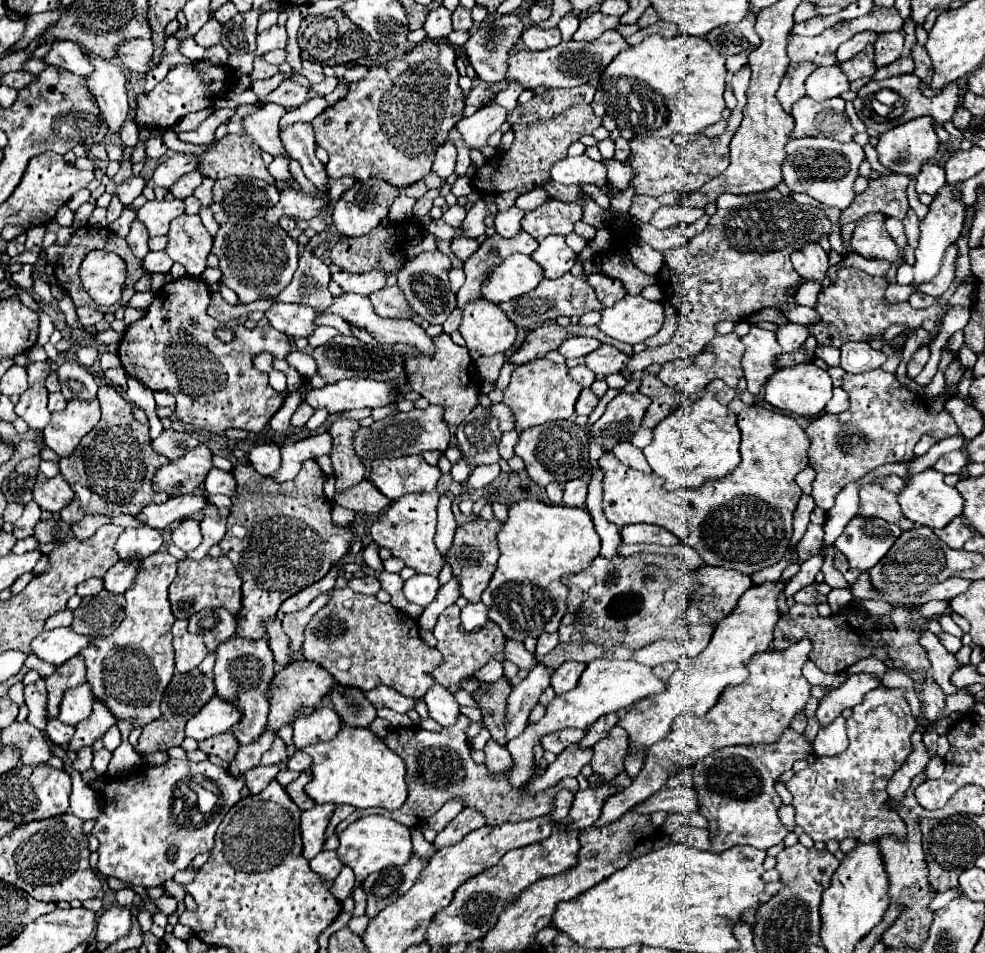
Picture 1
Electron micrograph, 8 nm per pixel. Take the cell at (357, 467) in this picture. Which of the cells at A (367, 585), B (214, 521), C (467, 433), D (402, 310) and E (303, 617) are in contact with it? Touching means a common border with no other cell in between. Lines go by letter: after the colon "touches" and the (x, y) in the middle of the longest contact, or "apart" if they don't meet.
A: apart
B: apart
C: apart
D: apart
E: apart

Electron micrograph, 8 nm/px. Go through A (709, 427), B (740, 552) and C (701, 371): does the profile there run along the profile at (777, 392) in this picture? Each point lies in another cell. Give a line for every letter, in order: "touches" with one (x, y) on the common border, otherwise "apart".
A: apart
B: touches (782, 411)
C: apart

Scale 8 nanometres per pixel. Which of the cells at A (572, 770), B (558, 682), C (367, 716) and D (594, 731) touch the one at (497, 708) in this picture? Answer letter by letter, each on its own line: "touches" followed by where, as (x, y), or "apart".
A: apart
B: apart
C: apart
D: apart

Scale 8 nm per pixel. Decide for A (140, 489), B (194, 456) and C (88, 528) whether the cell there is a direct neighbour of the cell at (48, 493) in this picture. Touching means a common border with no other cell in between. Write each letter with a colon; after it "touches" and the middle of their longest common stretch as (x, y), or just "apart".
A: touches (70, 488)
B: apart
C: apart

